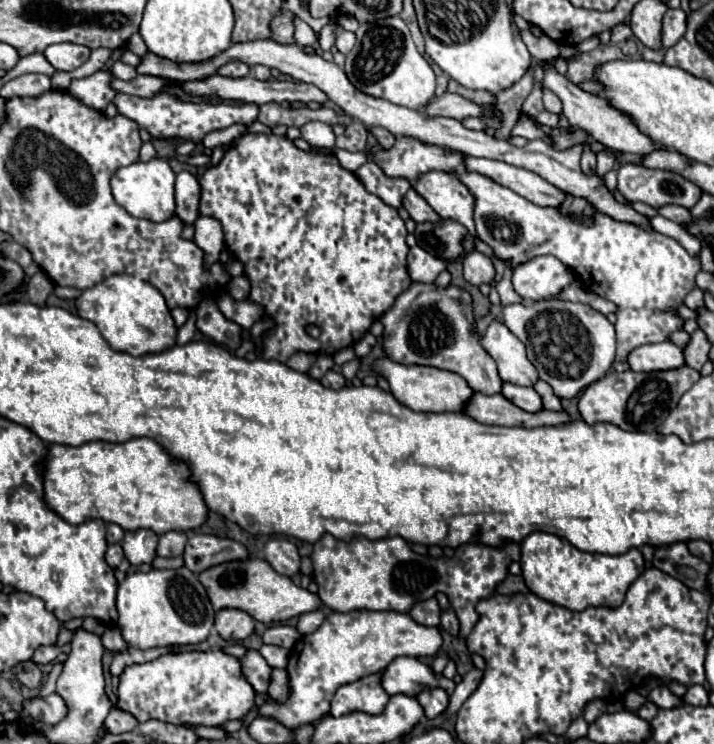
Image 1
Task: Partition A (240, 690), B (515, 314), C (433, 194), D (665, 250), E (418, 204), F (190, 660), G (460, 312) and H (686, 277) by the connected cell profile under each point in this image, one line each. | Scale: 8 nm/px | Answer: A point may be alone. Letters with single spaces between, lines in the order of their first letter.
A F
B
C
D H
E
G

